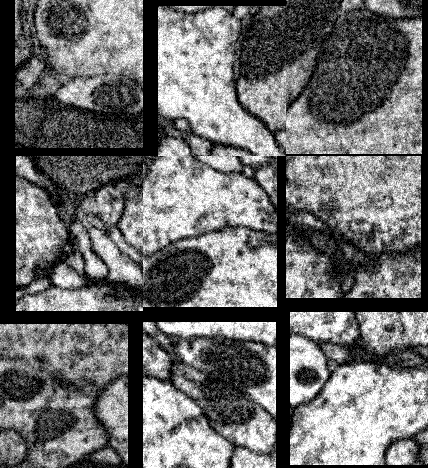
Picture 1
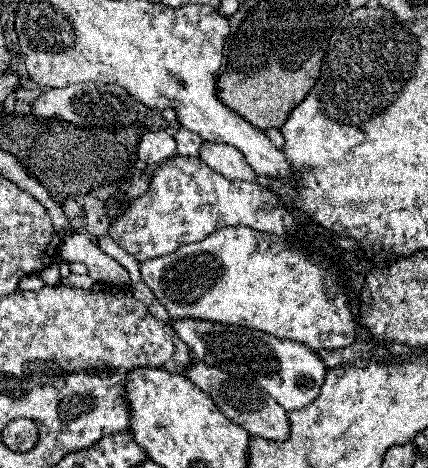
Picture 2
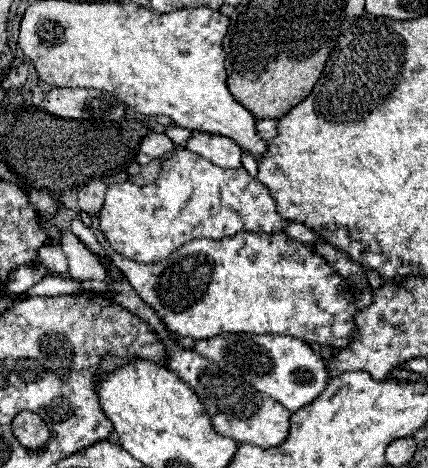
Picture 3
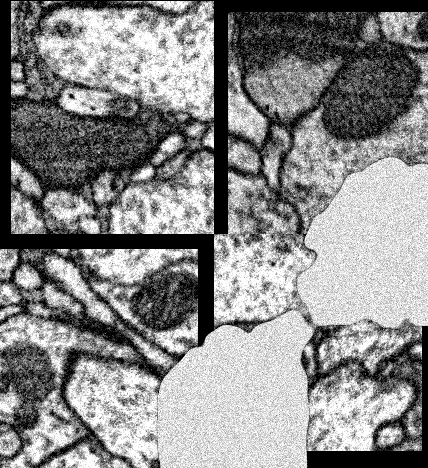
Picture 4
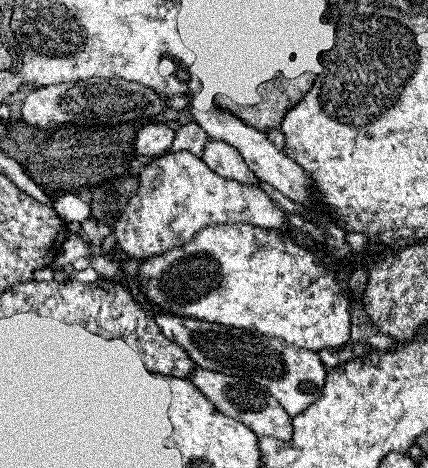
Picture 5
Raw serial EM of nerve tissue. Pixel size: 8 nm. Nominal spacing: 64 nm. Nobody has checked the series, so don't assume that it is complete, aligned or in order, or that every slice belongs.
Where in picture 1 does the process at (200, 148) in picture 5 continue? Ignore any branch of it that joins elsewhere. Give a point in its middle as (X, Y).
(203, 149)

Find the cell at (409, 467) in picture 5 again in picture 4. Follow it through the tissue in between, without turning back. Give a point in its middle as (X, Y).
(388, 437)

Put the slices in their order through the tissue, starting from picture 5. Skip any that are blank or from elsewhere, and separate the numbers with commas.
5, 2, 1, 3, 4

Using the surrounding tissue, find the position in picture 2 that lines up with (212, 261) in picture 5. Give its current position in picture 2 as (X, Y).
(218, 256)

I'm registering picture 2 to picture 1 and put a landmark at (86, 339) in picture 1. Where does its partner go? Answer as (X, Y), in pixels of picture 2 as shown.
(101, 327)

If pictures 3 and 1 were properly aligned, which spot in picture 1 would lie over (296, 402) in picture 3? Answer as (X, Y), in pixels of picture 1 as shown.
(297, 397)

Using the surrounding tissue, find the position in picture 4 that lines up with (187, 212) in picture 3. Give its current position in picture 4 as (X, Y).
(205, 213)

